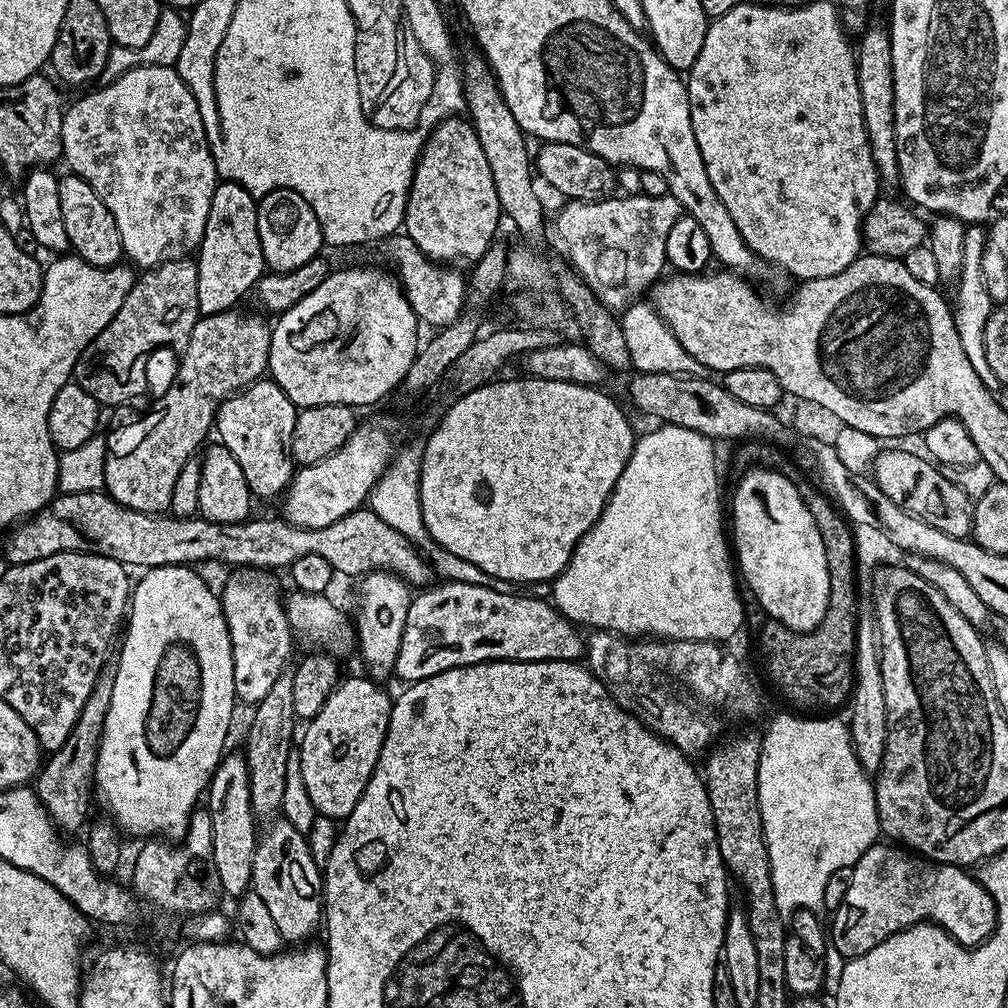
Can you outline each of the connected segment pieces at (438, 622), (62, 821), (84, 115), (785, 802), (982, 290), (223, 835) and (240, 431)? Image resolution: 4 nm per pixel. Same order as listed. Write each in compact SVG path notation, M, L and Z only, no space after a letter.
M457 580L440 582L437 588L432 587L425 587L413 595L410 614L406 614L406 630L402 634L402 646L398 646L395 671L395 675L401 676L404 682L428 680L434 674L451 668L485 664L491 660L579 661L585 655L586 640L583 635L580 637L581 629L567 620L548 600L517 596L515 592L498 594L498 590Z
M112 662L105 664L94 682L94 690L90 690L90 698L86 698L86 706L82 706L82 714L78 714L78 720L70 730L70 736L66 738L66 742L62 742L57 752L51 753L43 761L40 771L34 777L36 797L48 811L52 823L65 833L76 832L80 827L81 831L89 819L88 796L90 800L94 792L96 763L106 726L106 714L110 714L110 698L114 698L115 677L116 664Z
M140 64L137 68L128 68L117 80L109 82L105 88L100 88L97 92L92 92L89 96L84 96L81 100L76 100L72 105L63 109L64 121L60 131L60 146L62 149L63 163L68 163L71 175L81 176L102 198L106 210L114 214L114 223L118 225L118 234L122 238L124 256L137 269L147 270L156 267L169 255L172 244L177 244L180 248L195 249L200 243L202 234L206 230L206 218L210 214L210 202L216 193L218 177L216 177L216 160L214 150L209 146L206 138L206 130L202 126L202 114L198 114L198 102L194 102L194 94L190 94L190 86L182 82L182 78L177 74L175 67L164 64Z
M788 712L774 717L768 729L762 732L758 762L758 802L762 810L764 841L770 858L774 902L781 906L804 900L815 892L817 895L834 870L851 868L882 836L876 809L876 786L854 754L847 723L843 719L824 720L828 718L809 718Z
M970 224L964 230L964 247L962 248L962 270L960 279L955 281L956 304L954 300L954 315L956 317L956 333L966 350L966 358L970 362L974 374L978 374L982 386L986 390L999 393L1001 391L998 377L995 376L994 370L990 370L990 362L986 358L986 318L990 318L993 310L993 302L990 294L986 290L984 275L982 274L982 254L988 241L988 233L979 224Z
M228 754L221 759L206 792L206 808L212 814L210 826L214 830L214 866L218 869L222 890L225 897L239 898L252 887L254 850L258 839L258 828L256 832L258 824L252 815L252 803L250 802L247 755L231 756Z
M271 378L255 380L220 403L214 421L215 435L220 435L217 436L219 443L230 450L238 466L242 466L242 474L246 474L253 497L260 499L261 496L264 500L279 497L291 482L294 475L292 439L297 411L297 404Z

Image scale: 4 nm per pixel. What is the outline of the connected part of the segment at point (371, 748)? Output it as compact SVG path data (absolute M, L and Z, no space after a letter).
M364 674L352 676L349 680L341 679L326 698L318 715L303 725L298 740L302 782L306 786L307 803L312 803L320 811L317 813L321 817L343 821L354 810L354 806L358 806L358 798L362 798L366 790L366 782L380 757L392 713L393 697L387 696L380 688L383 687L377 681Z

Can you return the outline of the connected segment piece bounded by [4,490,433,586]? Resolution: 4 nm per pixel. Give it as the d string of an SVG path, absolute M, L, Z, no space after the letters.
M103 490L65 492L53 496L41 512L17 523L8 534L4 540L4 556L9 565L38 562L50 558L50 554L89 552L114 558L125 566L137 564L140 570L171 564L196 566L199 560L236 564L237 569L288 570L298 558L319 554L330 562L333 573L340 575L341 572L353 578L365 572L392 572L410 586L424 586L431 581L428 579L433 572L429 561L420 557L421 549L417 545L394 530L394 526L382 522L382 518L366 506L325 528L295 528L283 518L249 518L240 524L219 524L203 518L139 512L122 506Z

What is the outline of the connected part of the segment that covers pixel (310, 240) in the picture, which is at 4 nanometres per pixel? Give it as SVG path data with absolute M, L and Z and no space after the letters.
M273 188L265 193L256 205L258 238L262 242L264 263L272 272L298 270L298 266L306 266L310 258L321 255L324 235L318 218L310 202L306 202L306 198L302 198L302 194L293 188Z

